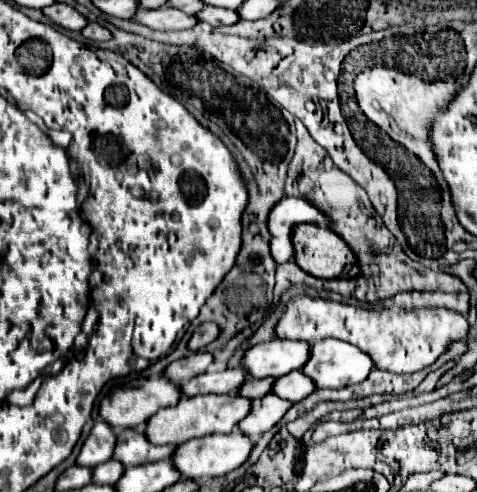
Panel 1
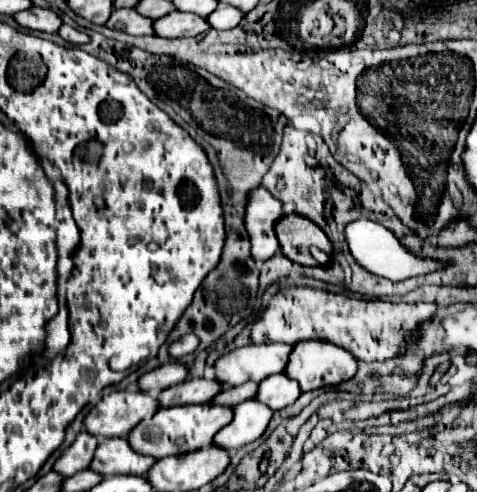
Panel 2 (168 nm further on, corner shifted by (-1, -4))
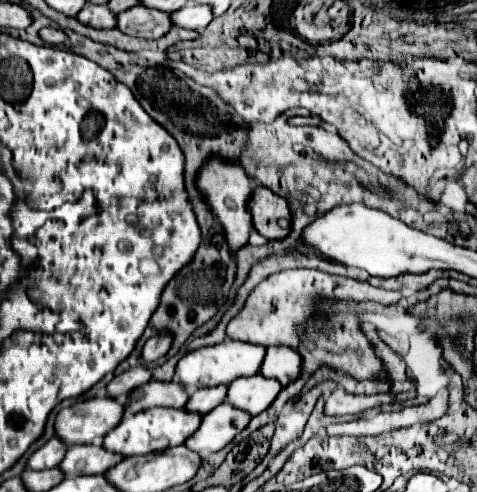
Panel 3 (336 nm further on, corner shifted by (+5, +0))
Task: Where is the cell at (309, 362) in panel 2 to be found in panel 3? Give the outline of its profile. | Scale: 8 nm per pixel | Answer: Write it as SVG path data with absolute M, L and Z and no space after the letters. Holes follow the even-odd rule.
M273 346L267 348L267 356L263 360L261 372L263 376L277 378L283 386L287 386L289 382L301 376L301 366L303 366L303 358L297 350L289 346Z

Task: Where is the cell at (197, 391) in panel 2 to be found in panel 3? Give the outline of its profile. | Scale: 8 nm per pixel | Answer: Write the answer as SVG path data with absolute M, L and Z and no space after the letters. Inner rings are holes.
M151 380L149 384L143 384L141 388L135 388L129 396L127 410L129 412L141 412L145 408L155 406L167 406L167 408L185 408L189 400L187 390L181 386L181 382L159 382Z

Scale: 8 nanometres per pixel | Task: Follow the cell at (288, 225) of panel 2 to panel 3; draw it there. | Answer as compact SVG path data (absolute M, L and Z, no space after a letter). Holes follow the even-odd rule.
M257 186L253 202L249 202L255 230L267 240L283 240L291 232L291 210L289 204L267 188Z

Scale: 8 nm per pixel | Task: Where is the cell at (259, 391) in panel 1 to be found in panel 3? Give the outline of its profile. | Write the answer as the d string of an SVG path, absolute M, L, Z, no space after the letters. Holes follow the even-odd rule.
M217 386L217 388L203 388L197 390L195 394L191 394L189 398L189 412L201 412L207 414L211 412L215 406L219 406L227 396L227 386Z

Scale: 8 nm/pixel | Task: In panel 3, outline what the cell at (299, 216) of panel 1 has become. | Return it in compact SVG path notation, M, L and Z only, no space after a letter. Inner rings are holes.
M209 160L209 164L205 164L205 168L201 170L201 176L197 178L197 186L201 188L201 192L205 192L205 200L209 200L213 204L213 212L217 212L217 218L221 220L223 228L225 228L225 236L229 240L229 248L233 248L233 252L237 252L239 248L249 244L249 236L255 230L253 228L253 218L249 212L249 200L253 198L253 186L249 182L249 176L245 174L243 166L239 164L221 164L221 160Z

